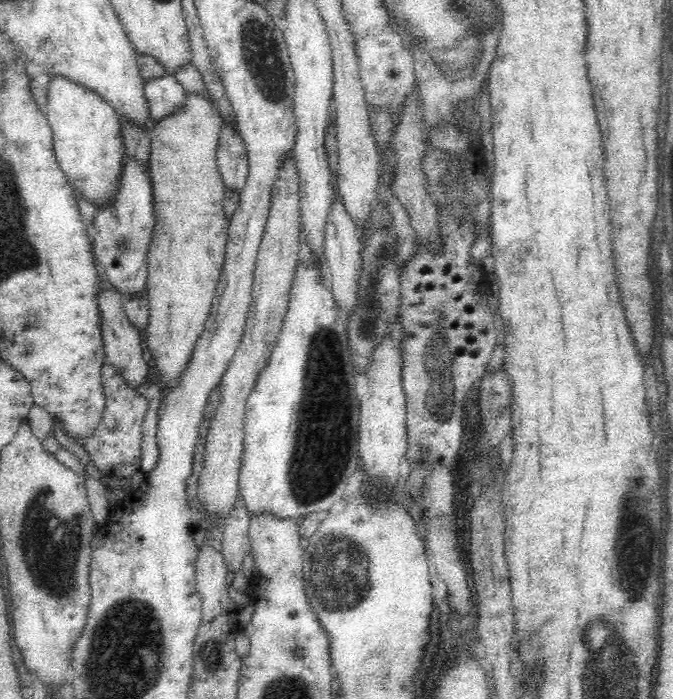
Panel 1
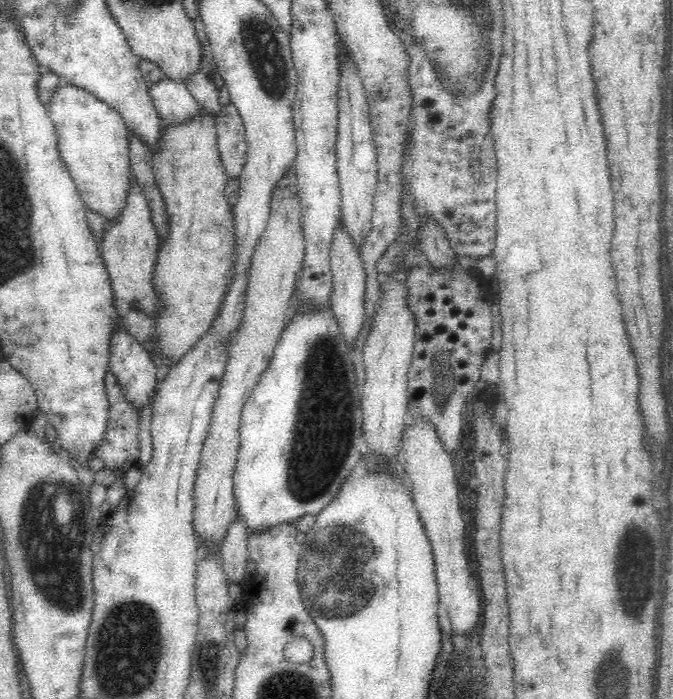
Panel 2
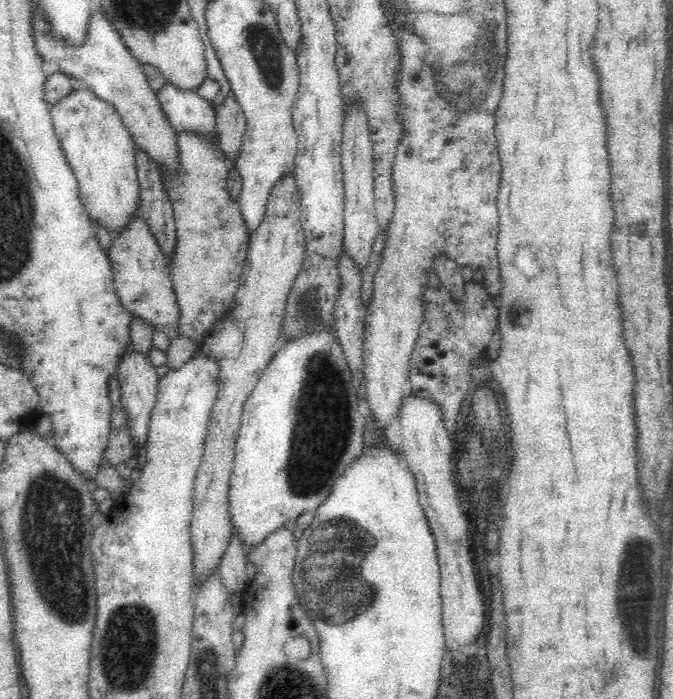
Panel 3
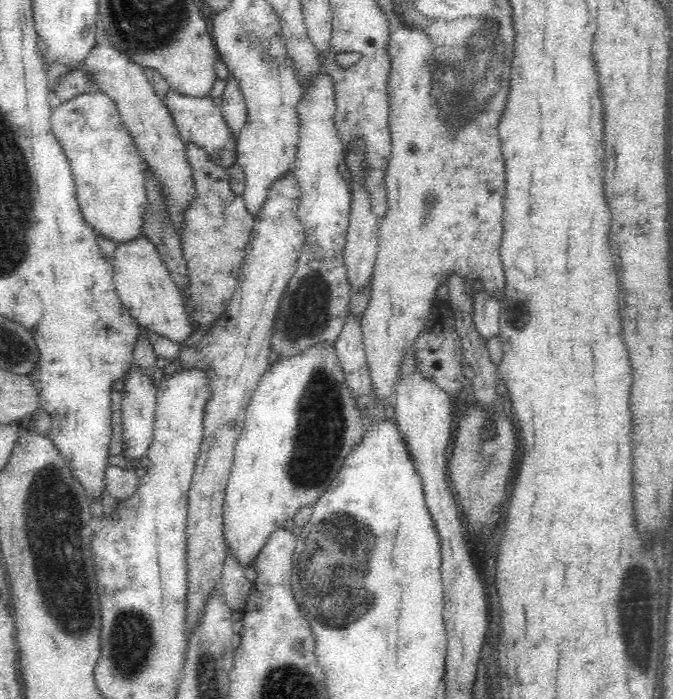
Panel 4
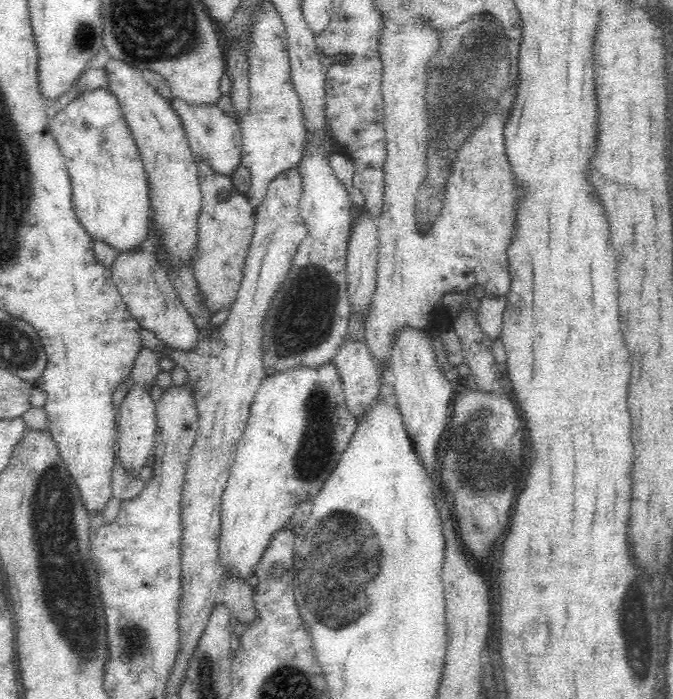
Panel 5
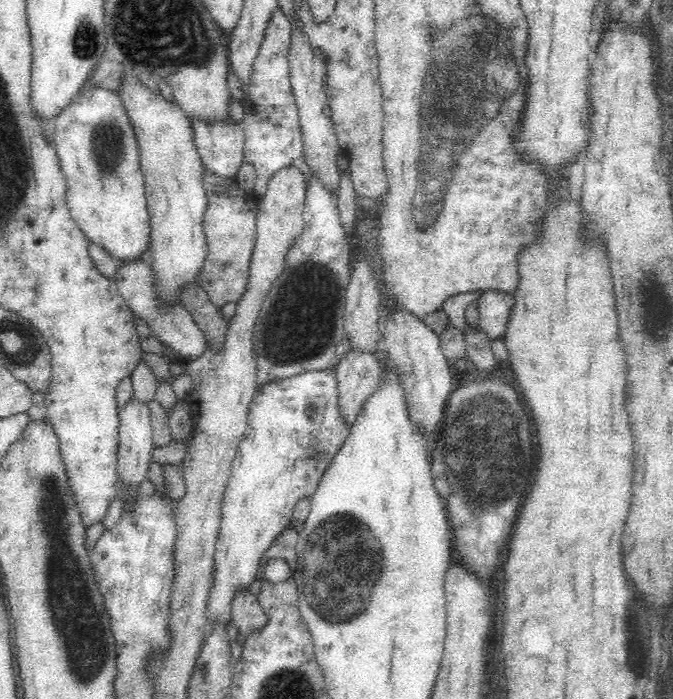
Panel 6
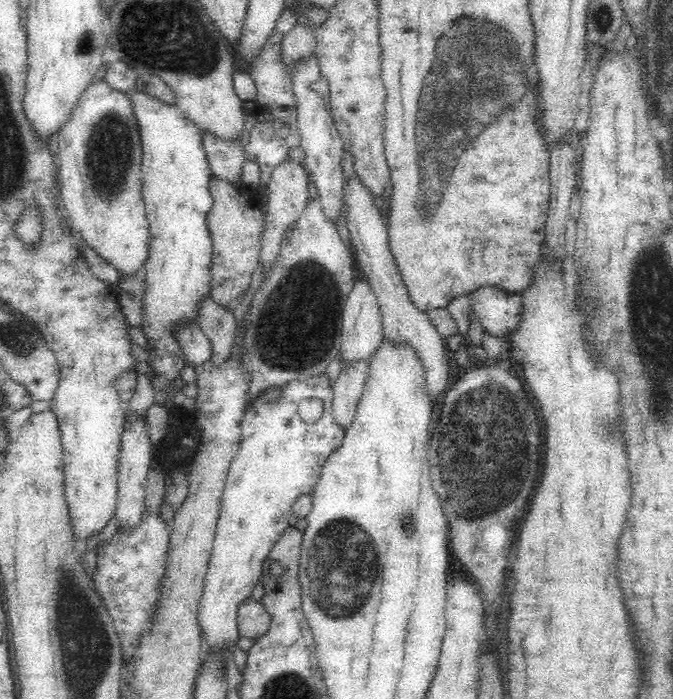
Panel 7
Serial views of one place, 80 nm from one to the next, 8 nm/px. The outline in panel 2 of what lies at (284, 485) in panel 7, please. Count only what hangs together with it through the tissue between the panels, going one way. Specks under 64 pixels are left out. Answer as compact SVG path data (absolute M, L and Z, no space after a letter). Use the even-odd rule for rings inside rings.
M330 307L316 314L292 315L268 368L261 373L241 412L233 495L236 517L243 522L248 535L295 523L304 514L317 515L334 498L339 484L349 476L366 450L361 396L354 361Z

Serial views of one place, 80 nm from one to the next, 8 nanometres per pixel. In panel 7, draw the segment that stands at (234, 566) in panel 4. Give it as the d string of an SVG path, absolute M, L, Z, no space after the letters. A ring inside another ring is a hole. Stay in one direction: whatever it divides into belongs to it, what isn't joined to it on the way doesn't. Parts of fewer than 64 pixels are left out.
M250 598L244 605L240 606L237 621L240 636L258 640L269 631L271 621L272 618L261 602Z

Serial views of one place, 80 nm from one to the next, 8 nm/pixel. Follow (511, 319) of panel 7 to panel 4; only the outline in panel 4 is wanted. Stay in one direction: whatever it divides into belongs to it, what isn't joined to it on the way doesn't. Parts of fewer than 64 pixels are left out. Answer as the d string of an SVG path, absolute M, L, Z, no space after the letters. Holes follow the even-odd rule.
M474 291L474 323L478 333L486 339L494 338L499 334L499 314L501 311L502 301L499 297L492 297L488 293Z

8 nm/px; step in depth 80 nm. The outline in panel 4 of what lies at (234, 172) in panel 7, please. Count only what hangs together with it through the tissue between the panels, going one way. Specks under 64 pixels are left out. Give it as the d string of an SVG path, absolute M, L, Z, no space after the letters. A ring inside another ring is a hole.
M172 90L163 99L177 123L177 130L181 132L186 147L194 145L196 149L203 150L216 167L226 172L236 164L237 136L233 134L220 105L216 106L211 97L188 98Z

